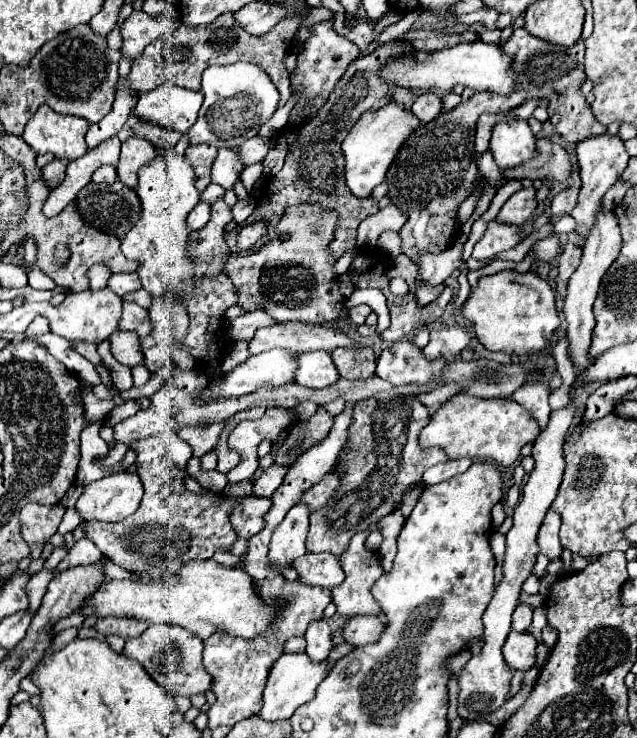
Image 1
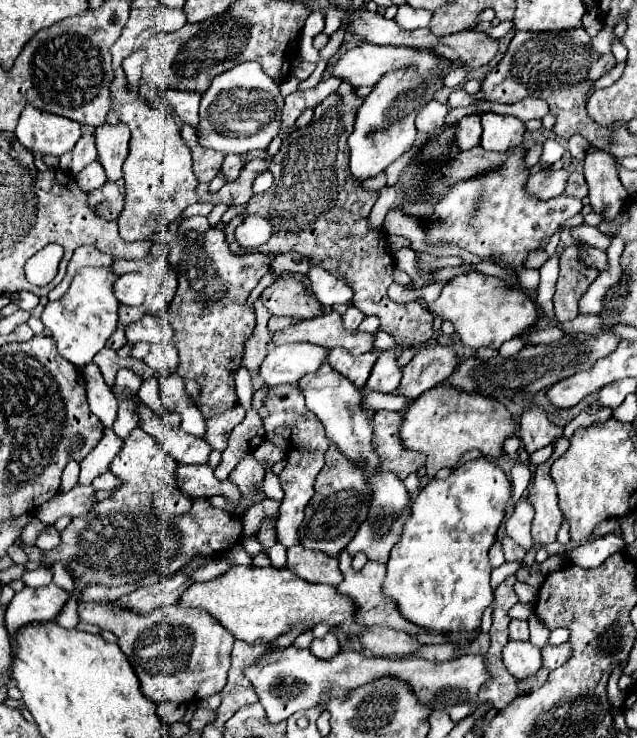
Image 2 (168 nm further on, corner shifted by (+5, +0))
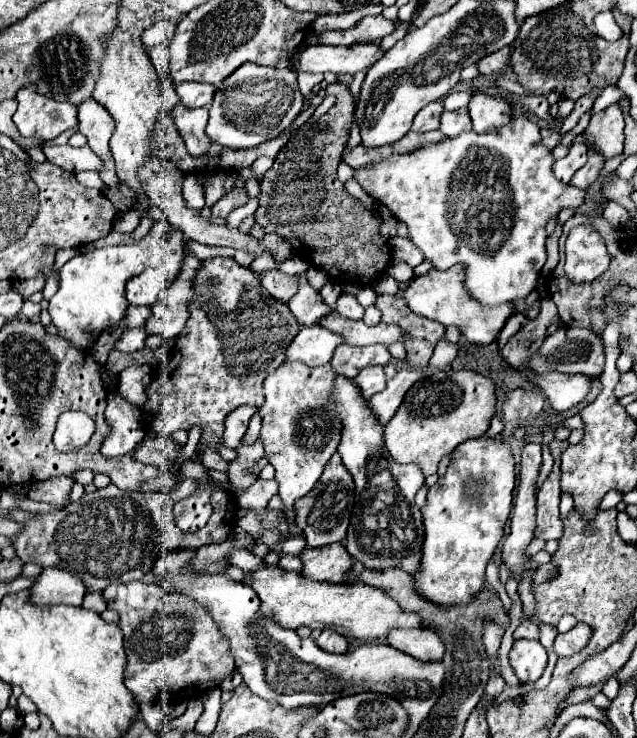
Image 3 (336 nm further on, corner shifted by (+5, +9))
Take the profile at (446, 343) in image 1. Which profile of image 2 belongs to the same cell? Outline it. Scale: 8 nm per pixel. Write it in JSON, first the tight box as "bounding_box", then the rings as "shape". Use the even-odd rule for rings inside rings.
{"bounding_box":[398,343,456,399],"shape":[[[426,343],[426,347],[418,347],[414,359],[402,369],[404,377],[398,387],[400,395],[416,399],[446,379],[454,371],[456,363],[456,351],[450,345]]]}

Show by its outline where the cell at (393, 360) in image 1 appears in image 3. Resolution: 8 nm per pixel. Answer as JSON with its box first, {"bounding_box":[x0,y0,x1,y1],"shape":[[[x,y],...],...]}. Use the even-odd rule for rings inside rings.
{"bounding_box":[352,366,386,400],"shape":[[[382,366],[364,368],[364,370],[360,370],[360,372],[358,372],[358,376],[356,376],[352,382],[358,386],[358,390],[360,390],[362,398],[366,398],[366,400],[368,400],[372,394],[382,392],[382,390],[386,388],[384,368],[382,368]]]}

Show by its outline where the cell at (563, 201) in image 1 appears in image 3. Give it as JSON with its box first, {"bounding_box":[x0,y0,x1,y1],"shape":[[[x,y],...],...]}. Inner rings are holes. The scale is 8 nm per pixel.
{"bounding_box":[570,150,604,190],"shape":[[[590,150],[588,162],[572,176],[570,184],[580,190],[588,190],[598,180],[602,168],[604,168],[604,158],[600,154],[596,154],[596,150]]]}

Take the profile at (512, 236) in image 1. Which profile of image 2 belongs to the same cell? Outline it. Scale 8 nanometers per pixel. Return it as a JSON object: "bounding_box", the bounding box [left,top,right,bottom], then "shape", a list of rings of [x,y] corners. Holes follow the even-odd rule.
{"bounding_box":[428,149,583,265],"shape":[[[514,149],[512,155],[508,157],[508,163],[502,169],[492,171],[488,175],[482,175],[478,179],[470,179],[470,181],[454,185],[438,201],[436,213],[428,221],[428,243],[436,245],[436,243],[450,243],[452,241],[452,243],[466,247],[474,255],[504,257],[508,265],[522,265],[526,255],[532,249],[538,249],[538,245],[544,237],[550,237],[568,217],[574,217],[583,208],[583,204],[572,197],[560,195],[560,197],[554,197],[548,201],[538,201],[536,197],[526,195],[526,191],[524,191],[526,179],[528,179],[528,169],[524,167],[524,157]]]}

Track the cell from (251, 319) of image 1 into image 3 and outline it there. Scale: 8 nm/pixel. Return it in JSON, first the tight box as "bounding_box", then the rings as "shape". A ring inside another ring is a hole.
{"bounding_box":[288,284,334,326],"shape":[[[300,284],[298,292],[294,294],[294,298],[290,298],[288,302],[292,314],[296,316],[296,320],[304,326],[312,326],[318,324],[322,318],[326,318],[328,314],[332,314],[334,310],[330,306],[326,306],[320,298],[320,292],[316,288],[308,284]]]}

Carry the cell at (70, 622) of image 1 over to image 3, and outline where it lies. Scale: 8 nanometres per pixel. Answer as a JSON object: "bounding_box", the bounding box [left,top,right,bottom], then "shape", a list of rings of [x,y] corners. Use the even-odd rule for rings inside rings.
{"bounding_box":[104,582,234,702],"shape":[[[144,582],[110,584],[104,590],[104,598],[108,602],[108,608],[116,610],[120,616],[120,630],[124,634],[124,646],[128,656],[124,668],[124,684],[138,702],[158,700],[160,696],[196,698],[212,688],[218,688],[220,682],[234,670],[234,658],[230,654],[228,640],[222,638],[210,612],[192,598],[182,594],[170,594],[156,584]]]}

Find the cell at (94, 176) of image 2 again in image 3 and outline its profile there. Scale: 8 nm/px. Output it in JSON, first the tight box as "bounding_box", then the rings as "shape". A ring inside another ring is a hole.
{"bounding_box":[76,172,104,190],"shape":[[[80,172],[80,174],[76,174],[76,178],[82,186],[88,186],[88,188],[98,188],[100,190],[104,186],[102,180],[100,180],[100,174],[96,174],[96,172]]]}

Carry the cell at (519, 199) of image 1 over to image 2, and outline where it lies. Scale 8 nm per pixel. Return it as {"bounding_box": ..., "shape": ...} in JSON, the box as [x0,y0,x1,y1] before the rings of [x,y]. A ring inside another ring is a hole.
{"bounding_box":[526,169,568,199],"shape":[[[564,169],[560,171],[554,171],[554,173],[536,173],[528,179],[526,183],[526,193],[528,195],[534,195],[536,199],[552,199],[552,197],[558,197],[564,187],[566,187],[566,179],[568,179],[568,173]]]}

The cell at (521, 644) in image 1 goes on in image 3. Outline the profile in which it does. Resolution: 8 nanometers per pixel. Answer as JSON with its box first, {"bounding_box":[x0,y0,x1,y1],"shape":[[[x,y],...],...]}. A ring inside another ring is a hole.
{"bounding_box":[510,640,548,682],"shape":[[[516,640],[510,652],[510,666],[514,668],[518,680],[536,682],[548,664],[546,648],[538,640]]]}

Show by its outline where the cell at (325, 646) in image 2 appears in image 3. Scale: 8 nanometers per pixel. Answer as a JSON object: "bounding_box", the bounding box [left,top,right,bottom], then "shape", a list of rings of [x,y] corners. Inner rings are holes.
{"bounding_box":[316,630,348,654],"shape":[[[322,630],[322,634],[318,636],[316,644],[326,650],[326,652],[334,652],[334,654],[344,654],[348,650],[348,642],[344,636],[336,634],[334,630]]]}

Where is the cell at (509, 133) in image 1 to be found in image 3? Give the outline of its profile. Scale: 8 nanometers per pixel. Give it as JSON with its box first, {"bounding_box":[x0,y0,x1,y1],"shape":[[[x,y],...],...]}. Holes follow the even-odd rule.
{"bounding_box":[468,94,512,132],"shape":[[[472,94],[468,102],[468,112],[474,132],[484,132],[488,128],[498,128],[510,122],[512,106],[504,98],[494,98],[488,94]]]}

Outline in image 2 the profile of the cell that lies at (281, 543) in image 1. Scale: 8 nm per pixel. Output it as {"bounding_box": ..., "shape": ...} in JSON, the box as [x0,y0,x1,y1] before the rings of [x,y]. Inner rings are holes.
{"bounding_box":[264,383,330,547],"shape":[[[290,383],[290,385],[270,389],[268,399],[266,399],[264,405],[270,413],[264,419],[266,439],[274,441],[280,447],[288,447],[286,449],[288,465],[278,475],[280,485],[284,489],[284,499],[280,503],[280,515],[278,515],[278,521],[276,521],[276,537],[278,537],[280,545],[294,547],[294,545],[300,543],[298,527],[304,519],[304,507],[308,505],[310,497],[314,495],[314,479],[324,465],[324,451],[328,449],[330,441],[326,439],[324,431],[322,431],[322,423],[318,423],[318,419],[304,405],[304,397],[298,389],[298,383]]]}

